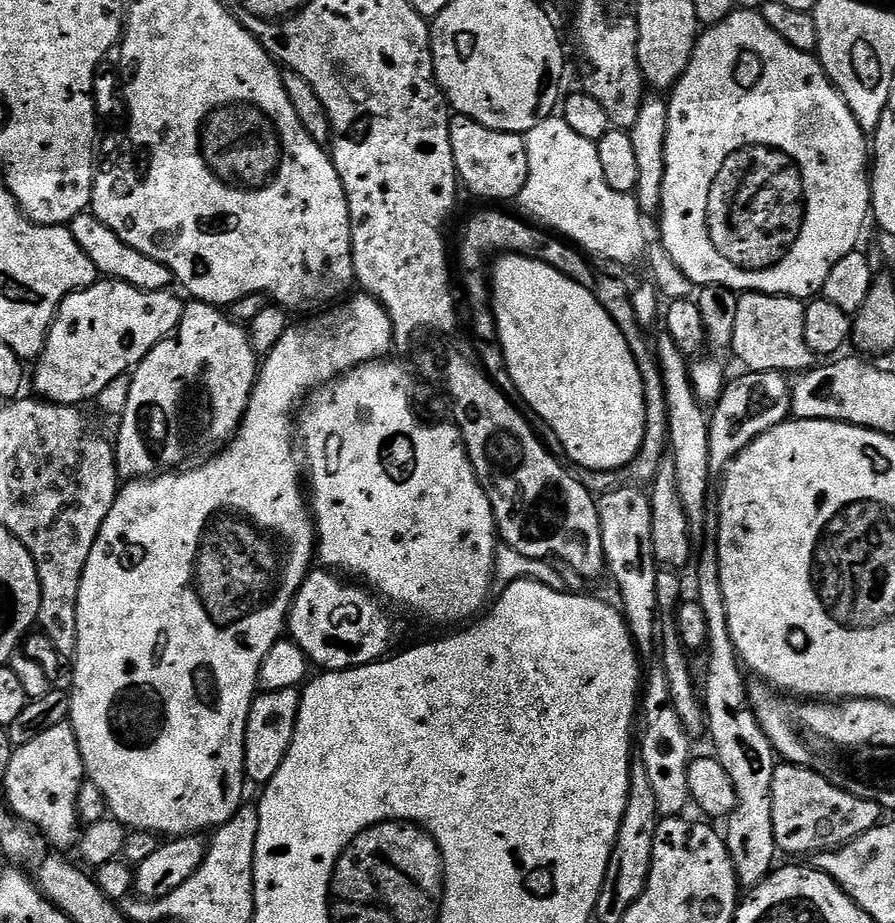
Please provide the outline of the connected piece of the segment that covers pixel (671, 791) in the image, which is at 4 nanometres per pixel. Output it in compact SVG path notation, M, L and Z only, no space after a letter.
M656 662L652 669L647 669L646 679L642 684L642 716L644 712L644 733L638 736L638 760L644 764L646 774L650 774L650 787L654 790L654 798L658 798L658 810L661 817L680 816L683 808L690 804L692 794L690 792L689 779L687 778L688 767L694 759L694 740L688 736L686 727L674 708L671 701L670 679L667 678L664 665Z

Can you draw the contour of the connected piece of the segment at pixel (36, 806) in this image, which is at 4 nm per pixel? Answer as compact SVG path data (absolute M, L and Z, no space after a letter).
M65 722L38 734L34 742L26 742L26 746L13 751L2 788L12 815L40 829L45 840L75 841L78 836L78 790L85 779L76 731L72 729L71 723Z

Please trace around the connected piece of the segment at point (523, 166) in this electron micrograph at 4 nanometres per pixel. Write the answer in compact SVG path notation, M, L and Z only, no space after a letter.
M475 122L467 126L469 128L455 133L452 142L459 183L484 200L515 201L529 174L524 136L515 132L495 132Z

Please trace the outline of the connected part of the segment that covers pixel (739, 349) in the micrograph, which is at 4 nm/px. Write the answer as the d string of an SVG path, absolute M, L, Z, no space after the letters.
M745 292L737 302L731 351L754 372L800 374L811 369L814 353L804 341L806 304L794 296L767 296L764 292Z

